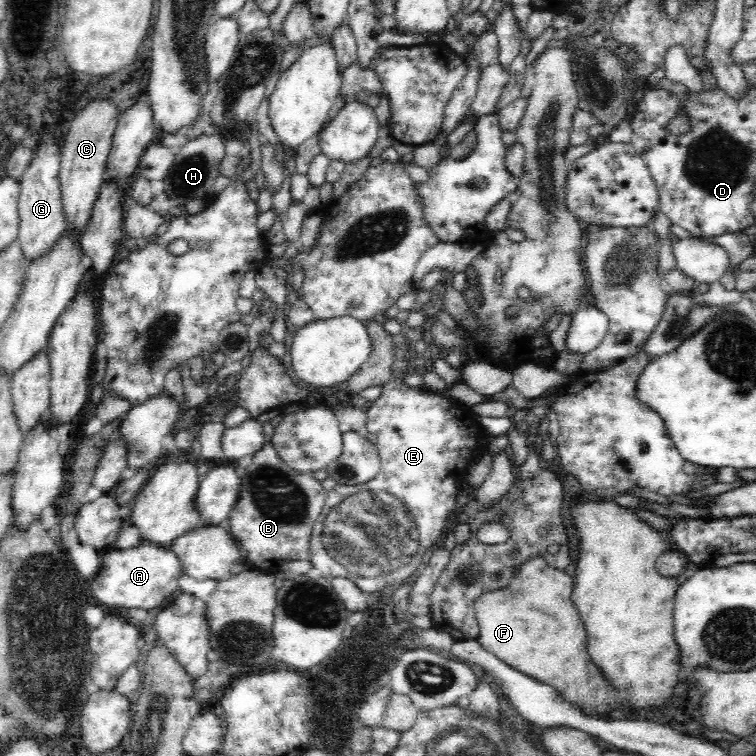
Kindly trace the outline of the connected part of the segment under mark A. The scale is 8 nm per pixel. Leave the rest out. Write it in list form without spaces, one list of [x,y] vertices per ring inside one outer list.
[[[142,540],[138,548],[124,552],[113,549],[107,553],[90,588],[92,596],[108,608],[142,608],[149,612],[178,590],[178,579],[182,575],[181,564],[171,549]]]

